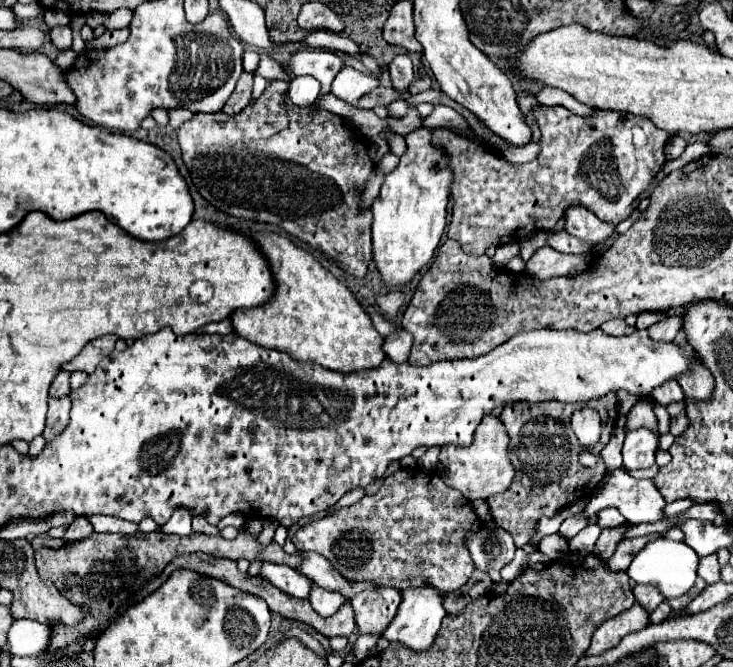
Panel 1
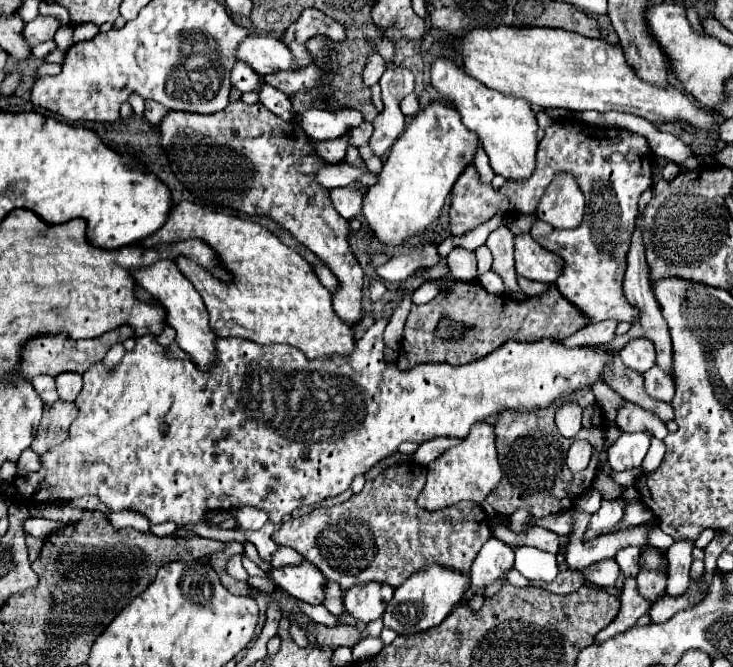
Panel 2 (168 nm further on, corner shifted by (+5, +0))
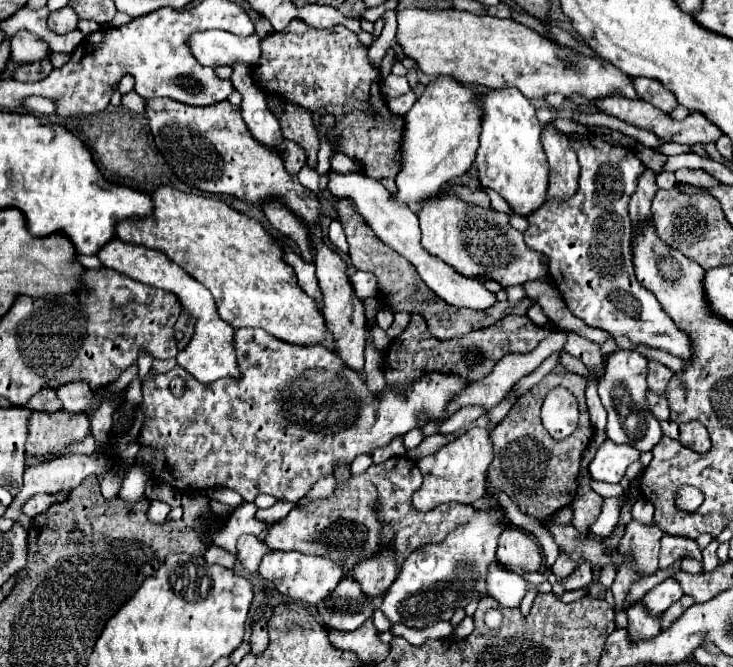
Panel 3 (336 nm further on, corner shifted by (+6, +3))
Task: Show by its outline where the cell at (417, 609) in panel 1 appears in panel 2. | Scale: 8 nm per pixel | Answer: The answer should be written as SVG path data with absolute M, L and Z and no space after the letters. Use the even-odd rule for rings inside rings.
M431 565L427 569L413 573L403 585L395 589L395 595L389 601L383 615L385 627L393 629L397 635L415 635L419 631L427 631L439 625L451 613L451 609L461 601L467 581L469 575L463 575L459 571L441 565Z

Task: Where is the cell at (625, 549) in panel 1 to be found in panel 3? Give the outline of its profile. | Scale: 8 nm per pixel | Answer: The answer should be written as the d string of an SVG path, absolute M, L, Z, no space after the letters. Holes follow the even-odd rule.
M586 562L580 564L566 580L560 580L564 590L580 590L580 588L586 588L590 582L592 582L592 570Z

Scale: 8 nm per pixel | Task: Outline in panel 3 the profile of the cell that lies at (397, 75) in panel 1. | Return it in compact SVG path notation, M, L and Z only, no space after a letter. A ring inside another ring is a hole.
M386 76L384 82L382 82L382 94L384 98L394 98L394 96L400 96L400 94L406 94L410 92L410 84L408 84L408 78L406 76Z

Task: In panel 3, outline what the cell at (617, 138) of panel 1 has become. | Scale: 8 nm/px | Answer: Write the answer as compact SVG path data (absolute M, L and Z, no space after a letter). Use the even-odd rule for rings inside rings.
M588 136L582 140L570 140L572 148L578 154L580 162L580 178L576 196L570 200L548 200L536 214L528 218L528 230L524 232L526 244L532 250L538 250L548 256L550 278L554 286L560 290L568 310L584 320L588 326L610 332L612 336L628 336L634 344L642 344L646 348L664 350L682 360L690 360L694 356L694 346L686 332L682 332L672 318L662 310L656 296L638 284L632 266L630 252L630 216L628 216L628 200L636 190L636 178L646 170L646 166L636 158L628 148L610 144L600 136Z

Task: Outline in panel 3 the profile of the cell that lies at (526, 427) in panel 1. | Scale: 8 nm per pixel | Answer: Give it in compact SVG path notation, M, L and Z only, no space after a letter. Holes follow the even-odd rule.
M558 364L554 370L550 370L550 374L546 374L542 378L540 384L536 384L526 394L522 394L522 398L516 400L516 404L506 414L506 418L490 432L492 444L494 444L494 460L488 468L488 480L494 486L502 488L512 500L516 500L518 508L524 514L534 516L538 520L548 518L548 516L556 514L558 510L570 506L576 498L576 488L578 488L576 476L578 476L580 458L594 434L590 416L588 416L586 398L584 398L584 388L586 388L586 380L582 376L578 376L570 370L566 370L562 364ZM556 386L568 388L576 396L578 410L580 410L578 428L574 430L572 436L568 436L564 440L550 438L550 434L546 432L546 428L540 422L542 400Z

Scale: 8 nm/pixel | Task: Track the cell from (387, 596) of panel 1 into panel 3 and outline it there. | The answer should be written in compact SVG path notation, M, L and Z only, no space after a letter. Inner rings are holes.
M378 518L378 522L382 524L382 552L378 552L378 556L372 556L370 560L362 560L362 564L356 564L352 570L352 578L360 582L364 594L370 598L382 596L398 576L394 552L390 552L394 528L390 528L390 524L386 524L382 518Z

